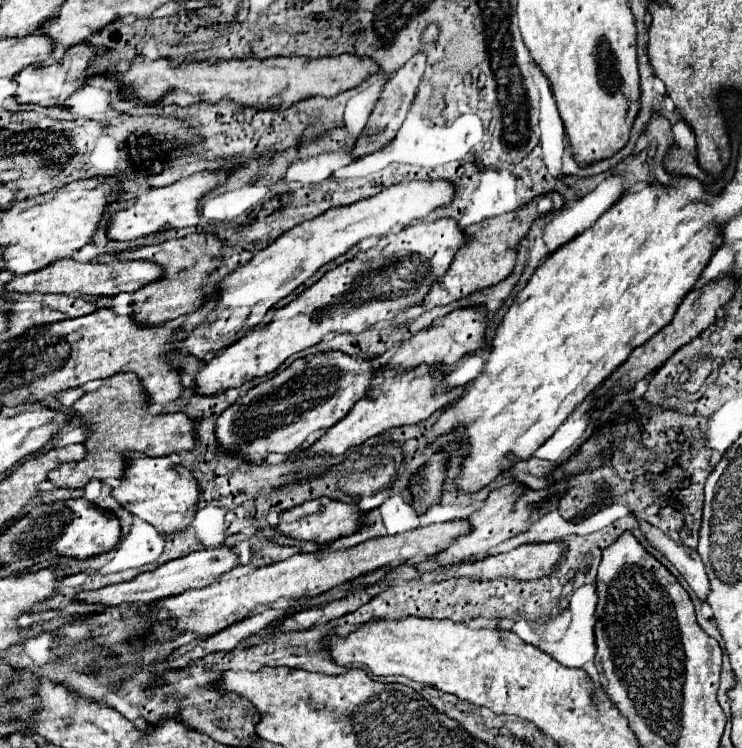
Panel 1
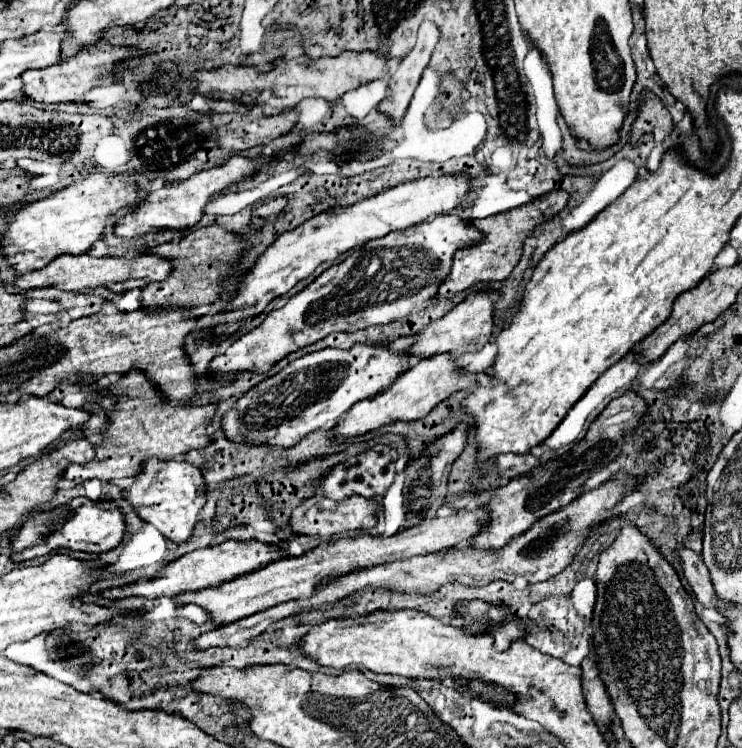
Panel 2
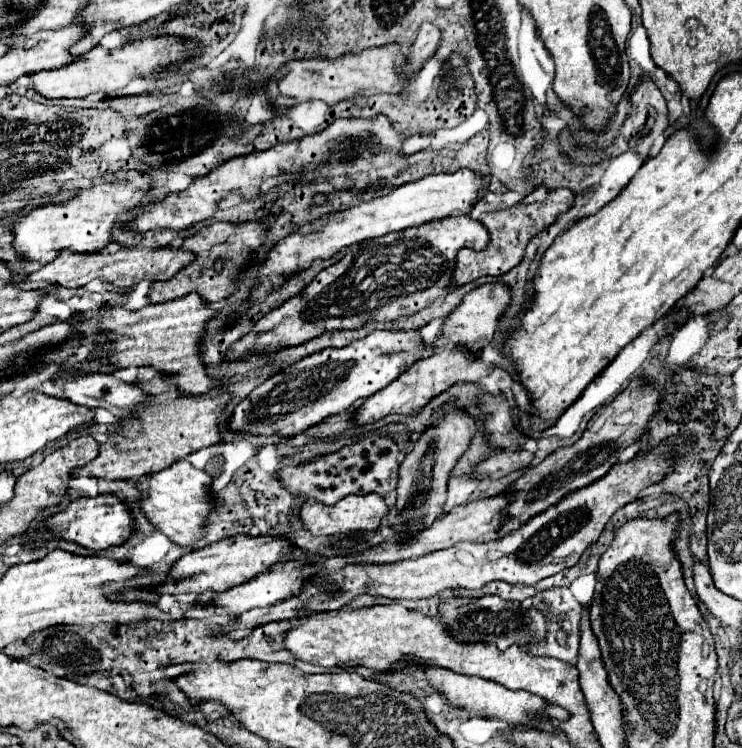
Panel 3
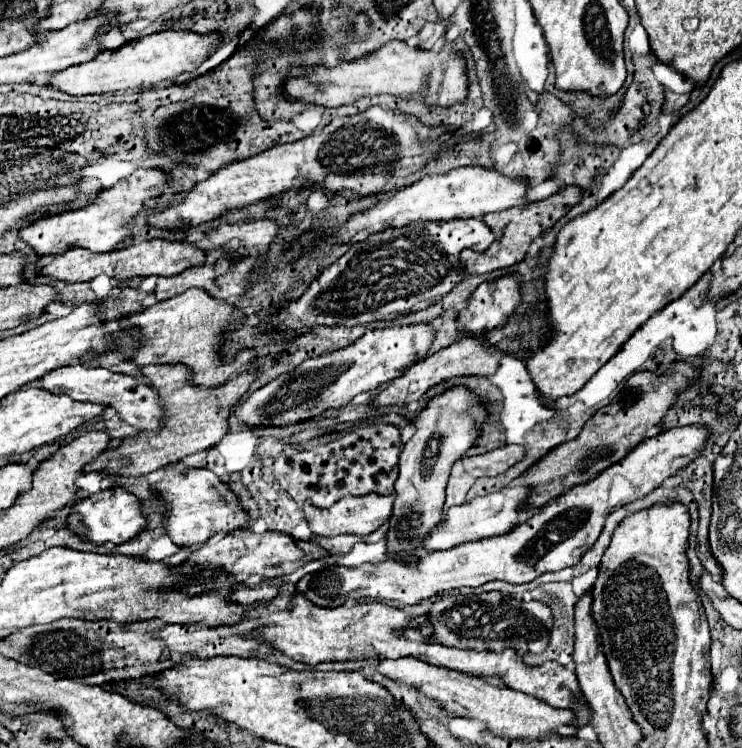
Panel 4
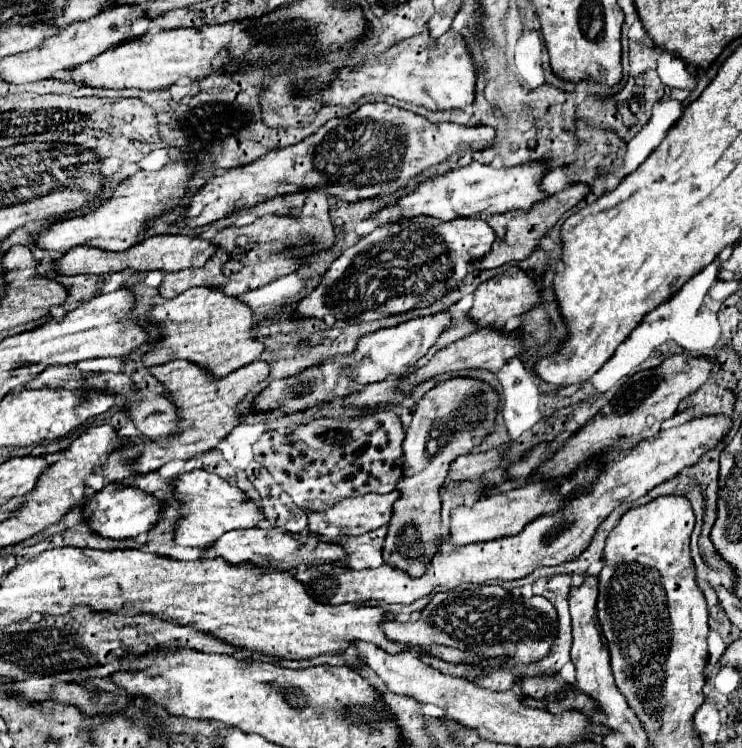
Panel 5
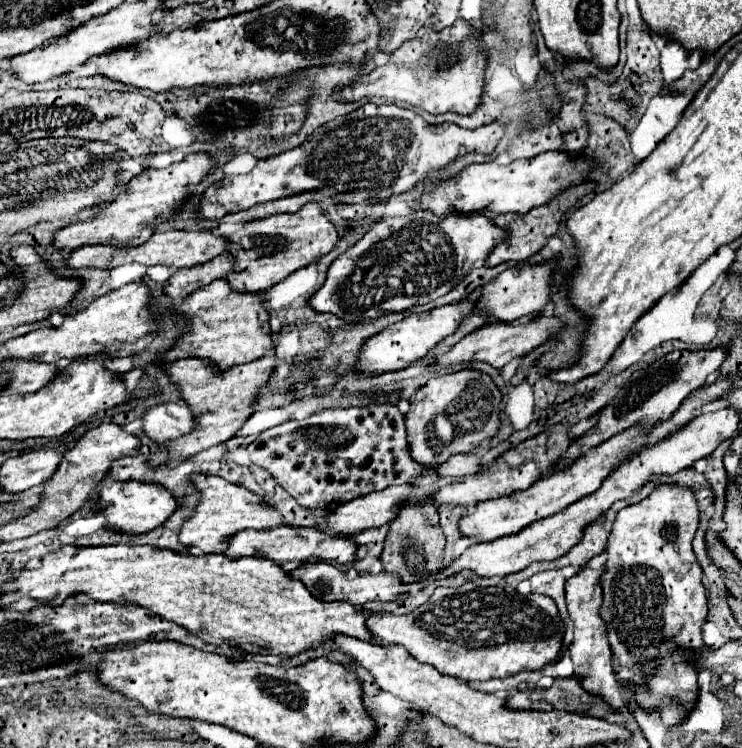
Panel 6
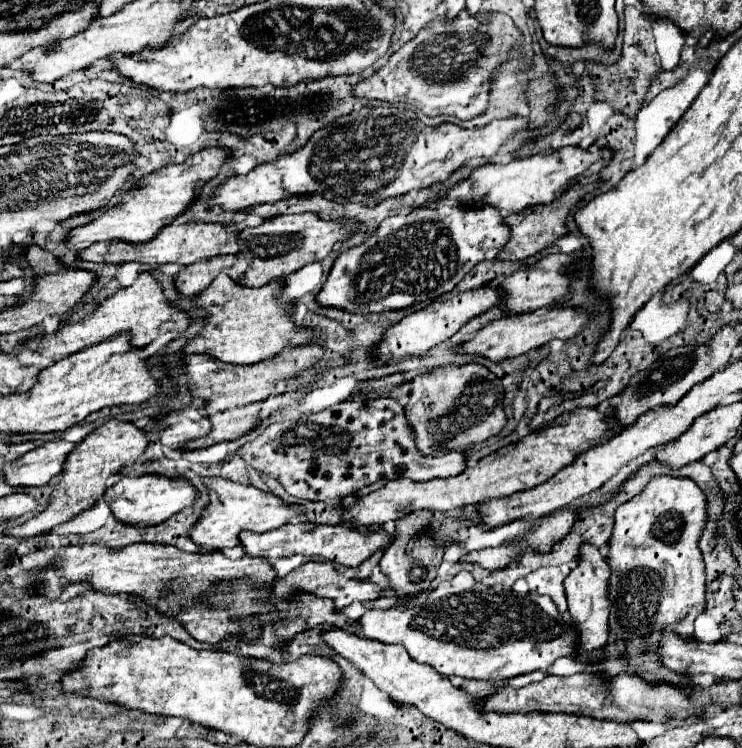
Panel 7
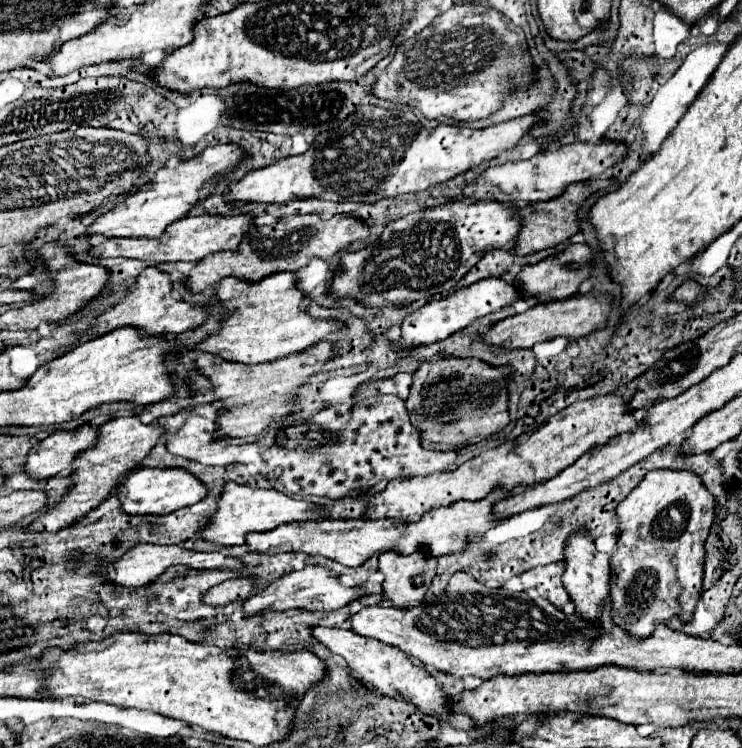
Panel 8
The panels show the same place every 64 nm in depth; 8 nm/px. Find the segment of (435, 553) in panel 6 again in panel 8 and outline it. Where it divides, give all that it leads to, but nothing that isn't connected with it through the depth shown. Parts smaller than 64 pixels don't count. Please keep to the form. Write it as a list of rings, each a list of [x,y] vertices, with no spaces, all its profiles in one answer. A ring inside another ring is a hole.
[[[396,552],[380,554],[380,572],[384,574],[384,594],[386,600],[396,608],[418,606],[436,576],[436,560],[430,556],[420,556],[414,552],[410,556],[400,556]]]

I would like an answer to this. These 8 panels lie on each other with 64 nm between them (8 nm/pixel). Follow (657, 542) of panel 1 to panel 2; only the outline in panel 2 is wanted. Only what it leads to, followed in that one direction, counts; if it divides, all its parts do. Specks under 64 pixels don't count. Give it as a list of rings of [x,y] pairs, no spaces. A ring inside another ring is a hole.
[[[680,548],[678,550],[678,558],[682,560],[682,566],[684,566],[684,572],[686,572],[686,580],[692,586],[698,602],[704,608],[718,610],[722,600],[718,598],[718,594],[712,588],[712,582],[710,582],[710,576],[708,576],[708,568],[702,562],[702,556],[698,556],[696,552],[692,552],[688,548]]]

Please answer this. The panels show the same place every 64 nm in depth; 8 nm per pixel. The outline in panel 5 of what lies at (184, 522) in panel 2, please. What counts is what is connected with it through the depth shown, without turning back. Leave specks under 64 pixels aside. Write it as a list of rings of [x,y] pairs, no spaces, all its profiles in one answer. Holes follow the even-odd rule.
[[[190,470],[176,478],[176,498],[182,502],[178,514],[174,542],[180,546],[202,546],[210,548],[224,532],[238,528],[254,528],[262,520],[262,508],[256,506],[238,486],[228,484],[216,474],[206,470]]]

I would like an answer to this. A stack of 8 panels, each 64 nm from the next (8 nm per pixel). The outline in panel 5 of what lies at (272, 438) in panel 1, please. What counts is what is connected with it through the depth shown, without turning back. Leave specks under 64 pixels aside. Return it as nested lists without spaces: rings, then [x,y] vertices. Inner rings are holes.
[[[448,310],[430,314],[430,316],[418,316],[412,320],[406,320],[398,326],[384,328],[372,334],[366,334],[356,350],[346,356],[330,358],[326,362],[314,364],[290,378],[274,380],[256,400],[254,410],[280,410],[282,414],[304,410],[312,404],[320,404],[324,400],[332,400],[336,396],[346,396],[348,392],[360,390],[364,384],[384,380],[388,376],[404,376],[414,370],[414,364],[426,356],[426,352],[434,346],[434,342],[440,338],[442,332],[446,332],[452,326],[452,314]]]

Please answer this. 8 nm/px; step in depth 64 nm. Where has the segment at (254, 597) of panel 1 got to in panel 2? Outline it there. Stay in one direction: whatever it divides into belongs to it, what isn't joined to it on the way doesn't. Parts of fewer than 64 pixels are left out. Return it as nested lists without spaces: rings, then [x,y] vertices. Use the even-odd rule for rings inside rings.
[[[480,506],[474,510],[458,510],[446,518],[426,520],[390,538],[380,538],[380,536],[370,536],[370,534],[362,534],[356,538],[340,538],[340,540],[322,544],[304,556],[276,560],[264,566],[260,572],[252,572],[252,576],[242,576],[240,580],[232,580],[232,584],[224,584],[224,588],[206,588],[200,592],[180,594],[176,604],[178,606],[190,604],[190,602],[198,604],[212,614],[212,622],[216,626],[222,626],[222,624],[246,618],[250,614],[262,612],[266,608],[272,608],[288,600],[308,598],[312,596],[316,584],[320,584],[320,580],[326,580],[328,576],[342,576],[344,572],[352,572],[352,568],[368,568],[368,566],[378,566],[386,562],[396,562],[396,560],[418,556],[418,554],[440,552],[444,548],[452,548],[456,544],[468,542],[478,532],[484,530],[486,522],[488,522],[488,510]]]

